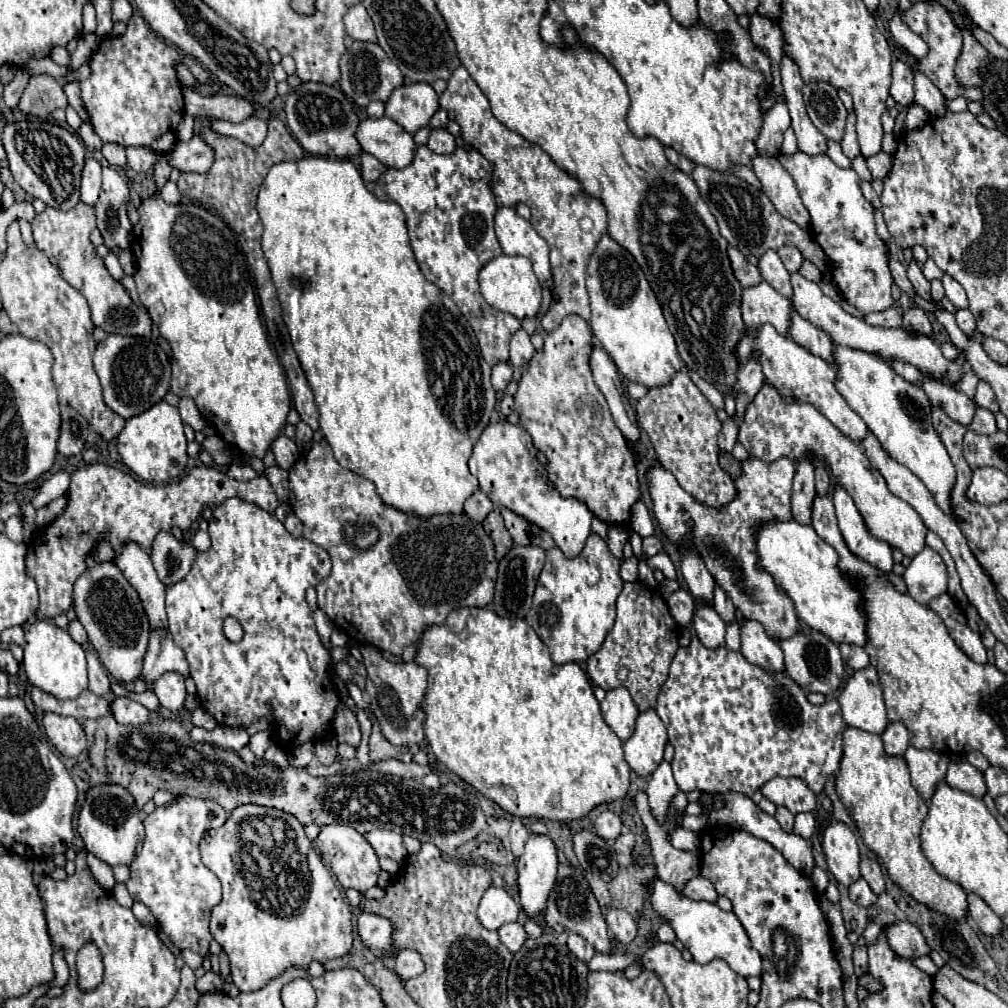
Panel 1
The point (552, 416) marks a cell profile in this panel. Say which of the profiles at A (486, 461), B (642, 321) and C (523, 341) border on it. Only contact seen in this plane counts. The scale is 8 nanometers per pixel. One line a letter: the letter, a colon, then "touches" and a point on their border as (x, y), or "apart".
A: touches (565, 497)
B: touches (592, 333)
C: touches (530, 358)

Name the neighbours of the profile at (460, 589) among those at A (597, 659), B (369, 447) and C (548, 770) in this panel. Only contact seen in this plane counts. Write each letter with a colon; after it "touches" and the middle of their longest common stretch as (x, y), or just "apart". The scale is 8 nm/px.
A: apart
B: touches (375, 488)
C: touches (447, 616)

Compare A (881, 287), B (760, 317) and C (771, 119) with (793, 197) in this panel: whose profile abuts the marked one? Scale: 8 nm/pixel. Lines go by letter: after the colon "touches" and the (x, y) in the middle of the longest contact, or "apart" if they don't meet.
A: touches (797, 190)
B: apart
C: touches (767, 155)

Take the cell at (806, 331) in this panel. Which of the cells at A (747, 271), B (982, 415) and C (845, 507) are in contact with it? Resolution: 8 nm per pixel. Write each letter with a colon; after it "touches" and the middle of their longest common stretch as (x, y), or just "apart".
A: apart
B: apart
C: apart

